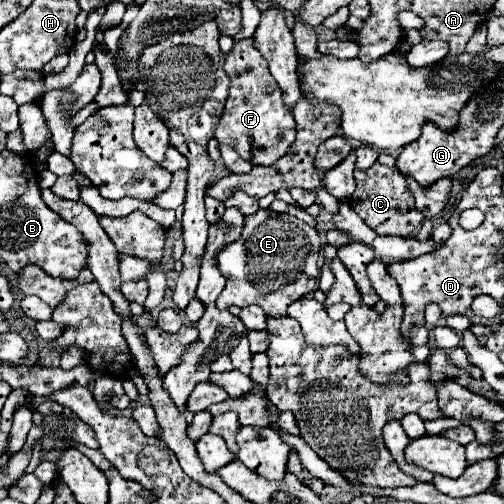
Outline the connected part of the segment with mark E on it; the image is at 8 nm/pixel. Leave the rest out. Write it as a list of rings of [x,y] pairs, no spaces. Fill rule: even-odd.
[[[269,208],[257,210],[247,216],[247,224],[241,238],[219,252],[217,266],[227,278],[227,286],[217,298],[219,310],[229,306],[251,306],[257,304],[267,316],[283,316],[291,302],[303,298],[317,288],[321,274],[319,268],[319,234],[315,228],[307,226],[289,214],[279,214]]]

